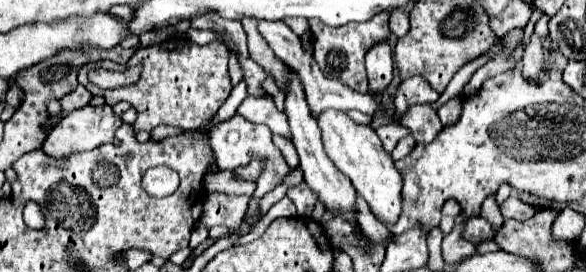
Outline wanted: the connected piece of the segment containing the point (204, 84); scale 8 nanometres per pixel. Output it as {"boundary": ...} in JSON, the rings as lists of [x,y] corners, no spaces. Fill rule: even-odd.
{"boundary":[[[186,37],[170,39],[170,49],[156,45],[138,49],[126,65],[118,65],[112,61],[100,61],[84,65],[78,71],[78,83],[82,83],[92,95],[102,95],[108,105],[116,105],[118,101],[128,101],[132,107],[138,109],[138,119],[134,123],[134,131],[148,129],[152,131],[158,125],[172,125],[178,129],[198,129],[214,119],[222,103],[228,99],[232,91],[232,83],[228,77],[228,47],[220,41],[208,45],[196,45]],[[142,65],[140,83],[132,87],[118,87],[118,89],[98,89],[88,79],[86,73],[94,67],[110,69],[110,71],[124,71],[126,67]]]}

